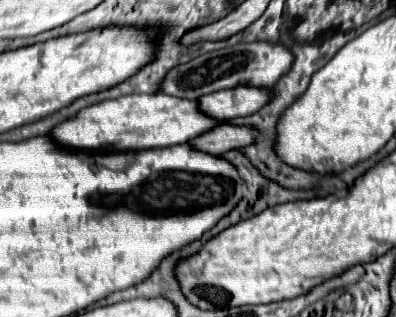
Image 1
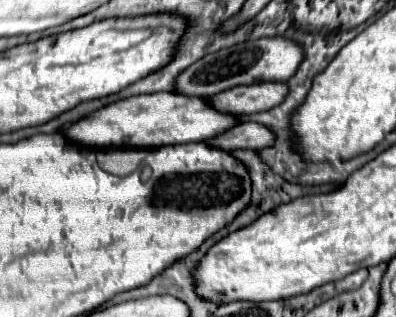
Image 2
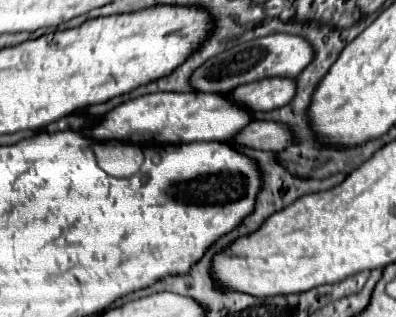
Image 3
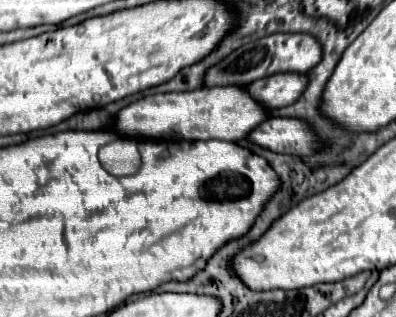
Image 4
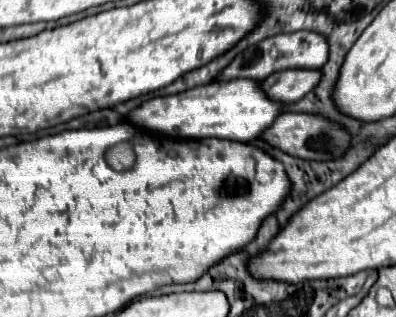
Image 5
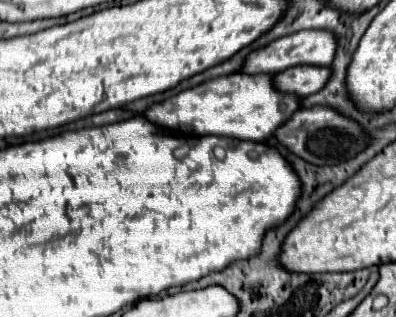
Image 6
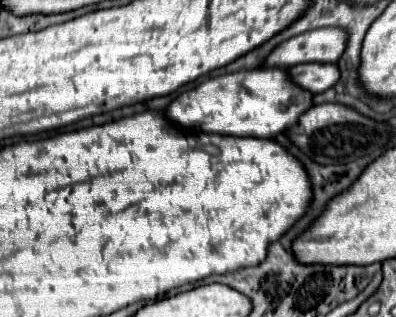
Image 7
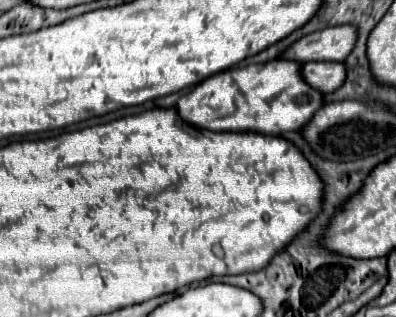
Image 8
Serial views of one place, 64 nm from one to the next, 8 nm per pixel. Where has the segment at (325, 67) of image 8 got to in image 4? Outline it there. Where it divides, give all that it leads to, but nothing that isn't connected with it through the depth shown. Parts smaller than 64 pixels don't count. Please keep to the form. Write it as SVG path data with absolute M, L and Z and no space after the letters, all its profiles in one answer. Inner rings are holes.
M280 72L248 84L248 92L268 110L294 104L302 96L304 88L308 88L308 74L298 72Z

